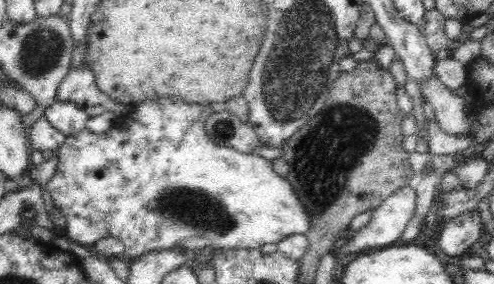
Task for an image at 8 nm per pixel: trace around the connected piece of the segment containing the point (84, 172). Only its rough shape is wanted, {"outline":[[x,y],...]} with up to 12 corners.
{"outline":[[148,100],[65,138],[68,239],[259,249],[312,217],[271,162]]}

